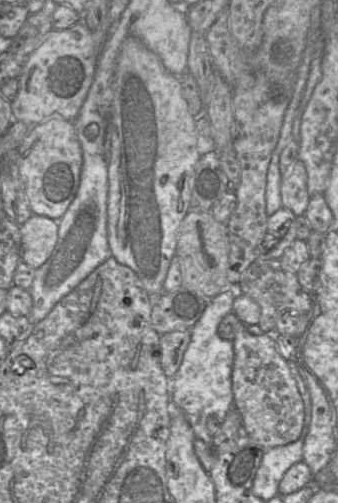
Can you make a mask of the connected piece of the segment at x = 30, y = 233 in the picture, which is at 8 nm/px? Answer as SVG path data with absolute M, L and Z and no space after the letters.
M33 214L20 226L21 261L33 269L42 266L56 245L58 229L56 220Z

